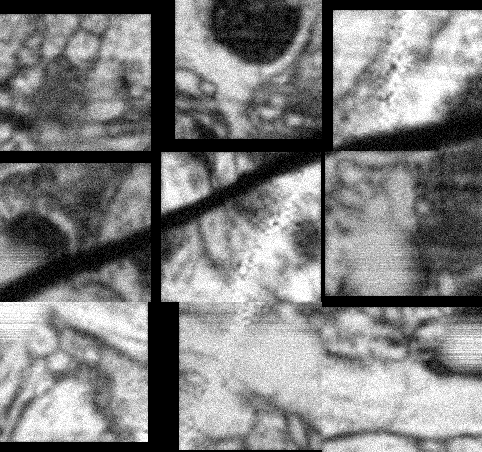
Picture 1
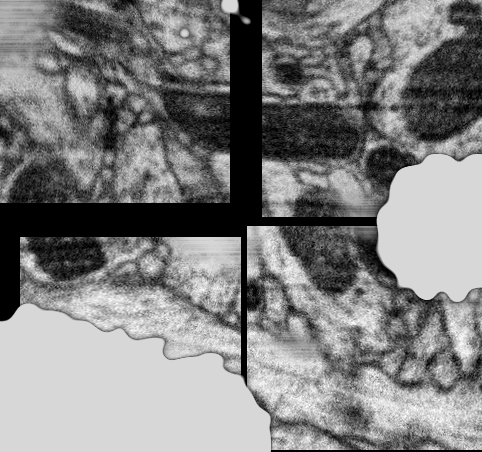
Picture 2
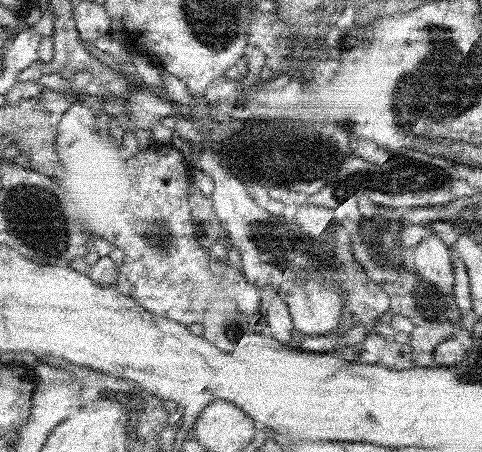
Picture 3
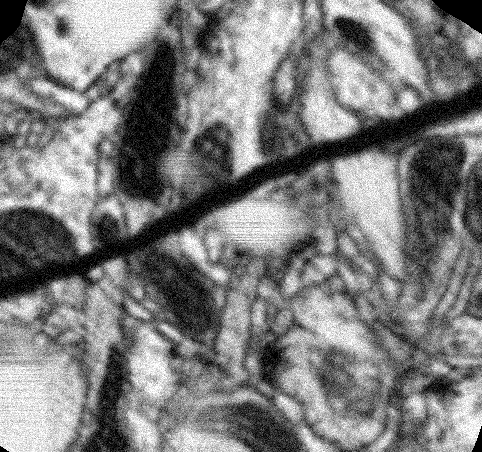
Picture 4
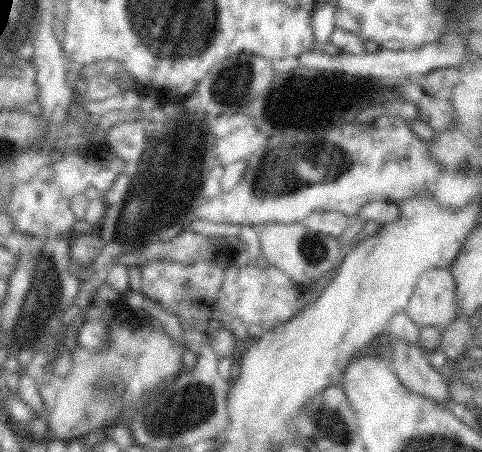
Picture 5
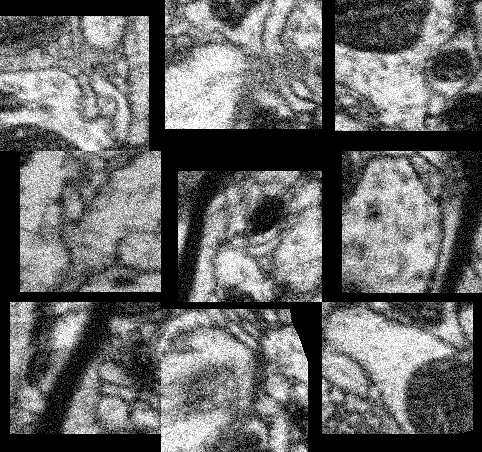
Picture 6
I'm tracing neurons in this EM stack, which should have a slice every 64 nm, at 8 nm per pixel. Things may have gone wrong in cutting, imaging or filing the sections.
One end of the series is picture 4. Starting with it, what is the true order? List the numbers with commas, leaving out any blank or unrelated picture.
4, 6, 5, 2, 3, 1

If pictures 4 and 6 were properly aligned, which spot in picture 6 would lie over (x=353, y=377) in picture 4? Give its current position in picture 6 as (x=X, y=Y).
(x=212, y=395)

